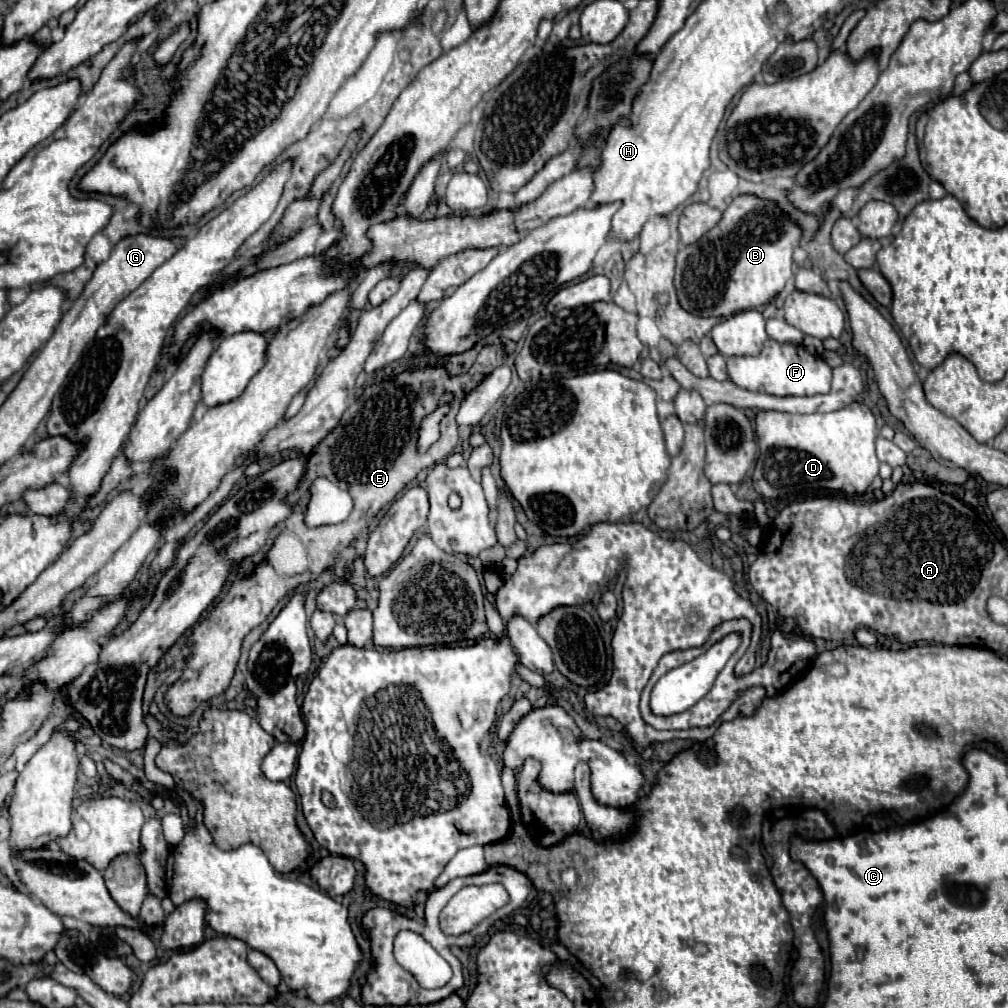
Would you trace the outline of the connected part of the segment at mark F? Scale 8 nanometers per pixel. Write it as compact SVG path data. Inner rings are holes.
M774 339L764 343L764 349L756 357L730 357L728 363L728 377L740 389L754 391L754 393L768 393L776 397L804 397L816 393L828 393L832 381L832 369L822 361L822 357L808 353L802 345L784 345Z

